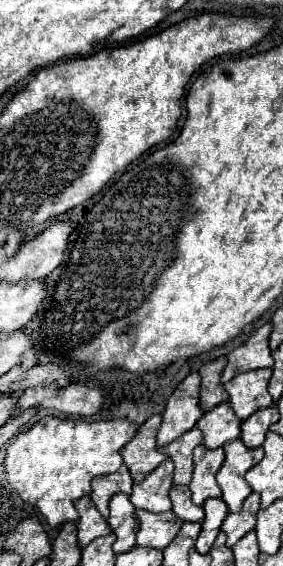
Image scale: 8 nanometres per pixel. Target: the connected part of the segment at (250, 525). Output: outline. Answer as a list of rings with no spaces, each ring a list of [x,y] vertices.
[[[252,492],[238,514],[228,514],[222,524],[222,532],[228,534],[228,546],[232,548],[242,536],[256,528],[256,512],[260,510],[260,494]]]

